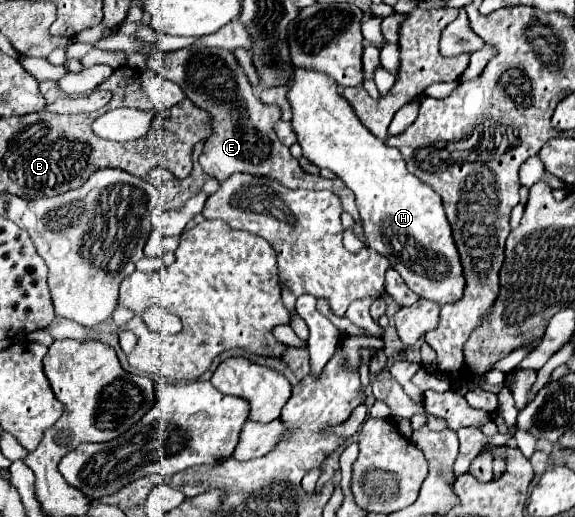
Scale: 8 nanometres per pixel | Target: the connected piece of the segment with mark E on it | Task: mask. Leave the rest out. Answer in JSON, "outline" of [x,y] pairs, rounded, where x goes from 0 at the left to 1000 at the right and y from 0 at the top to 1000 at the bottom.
{"outline":[[[332,89],[301,101],[270,101],[256,108],[256,132],[277,143],[280,151],[304,159],[343,209],[363,221],[370,255],[357,271],[353,294],[346,302],[346,317],[363,340],[388,352],[409,333],[426,333],[478,344],[499,364],[576,368],[593,383],[597,406],[603,406],[614,418],[617,456],[631,460],[631,441],[617,398],[617,375],[590,344],[569,348],[551,337],[534,337],[523,329],[520,313],[506,302],[503,286],[492,282],[475,255],[475,240],[489,228],[489,209],[475,201],[457,201],[447,190],[430,147],[416,135],[412,112],[398,97]]]}

